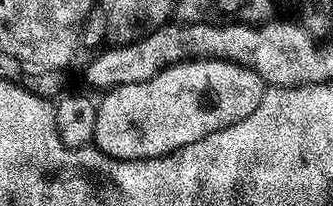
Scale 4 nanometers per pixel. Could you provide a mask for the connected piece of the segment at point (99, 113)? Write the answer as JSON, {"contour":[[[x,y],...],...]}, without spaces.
{"contour":[[[221,58],[179,62],[138,84],[122,84],[95,103],[92,142],[101,154],[122,160],[161,158],[210,132],[242,120],[260,102],[266,83],[249,66]]]}

